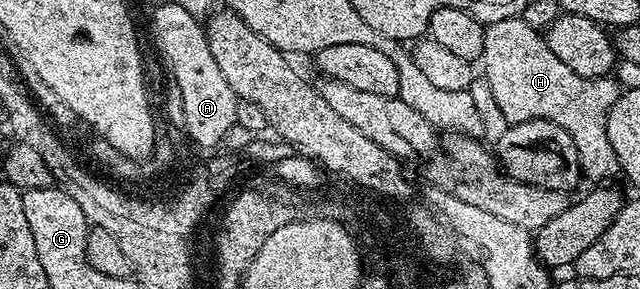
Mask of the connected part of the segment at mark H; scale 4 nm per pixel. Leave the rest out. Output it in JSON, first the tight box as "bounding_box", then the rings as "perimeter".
{"bounding_box":[480,16,620,184],"perimeter":[[[520,16],[496,20],[486,26],[480,66],[486,69],[484,77],[510,124],[524,120],[552,120],[552,124],[560,124],[560,128],[572,136],[583,175],[591,178],[591,183],[606,184],[619,177],[616,152],[612,140],[608,140],[608,112],[620,93],[613,77],[576,76],[576,72],[548,48],[545,37]]]}

